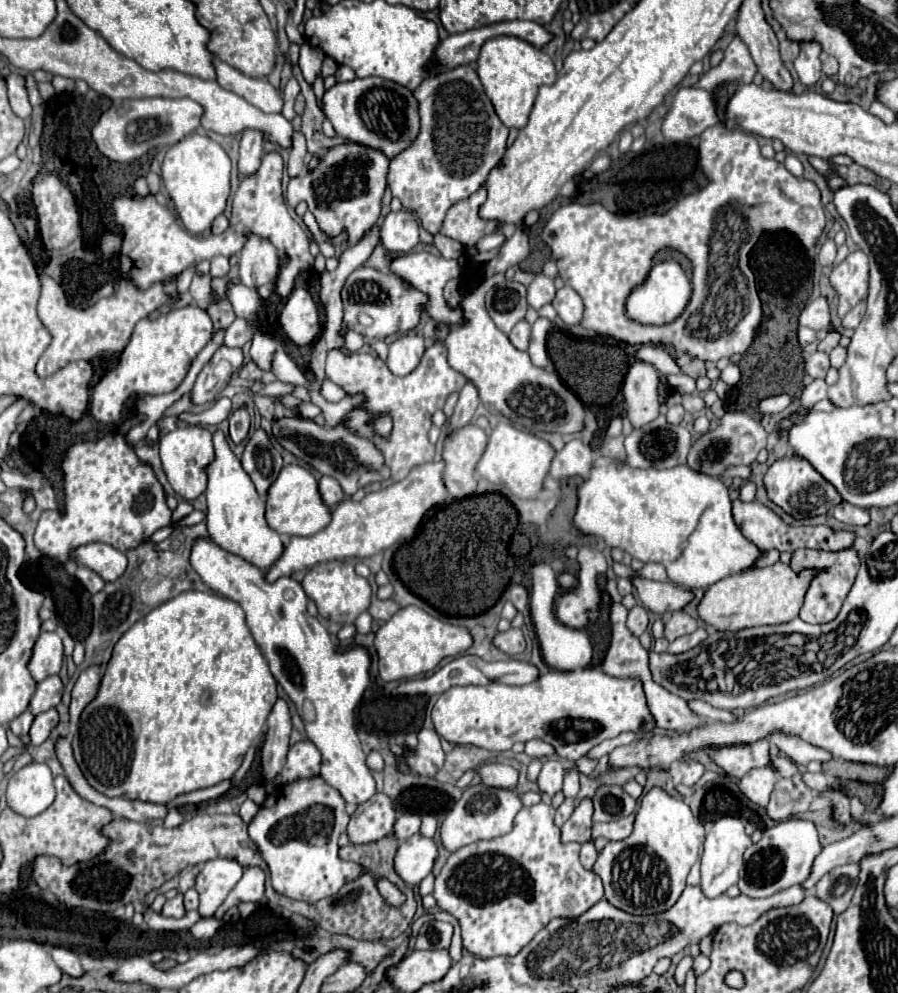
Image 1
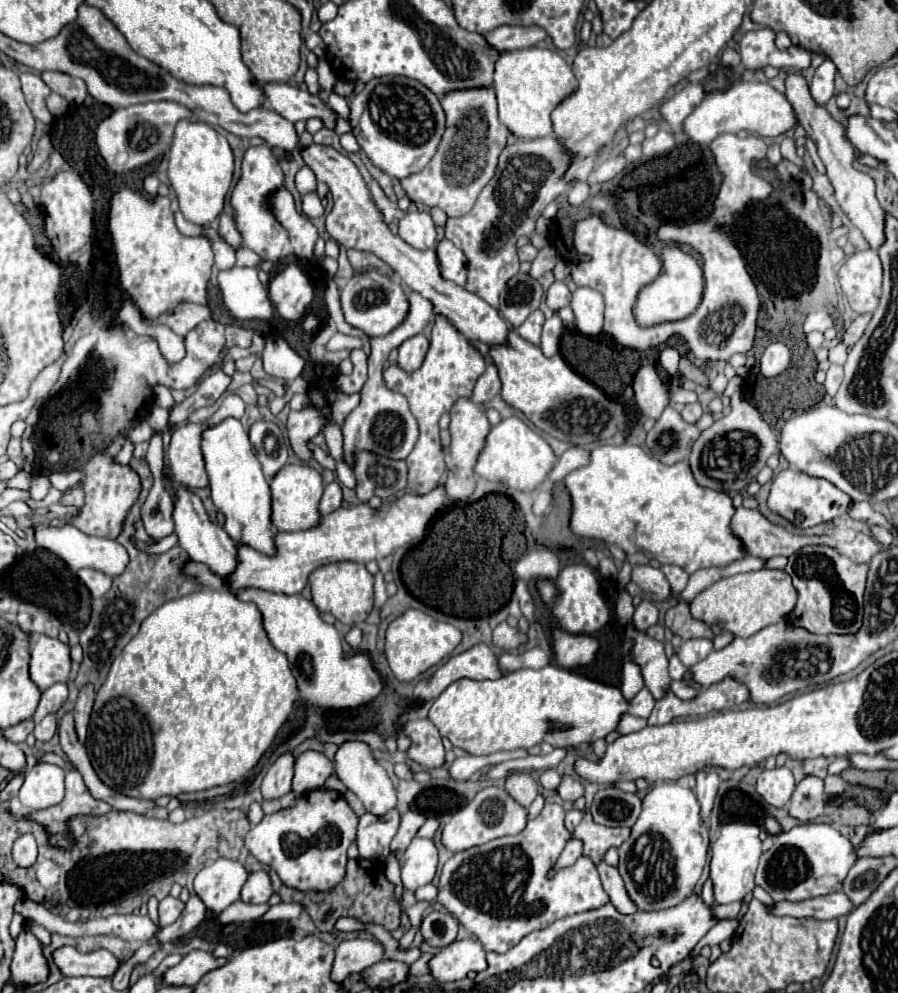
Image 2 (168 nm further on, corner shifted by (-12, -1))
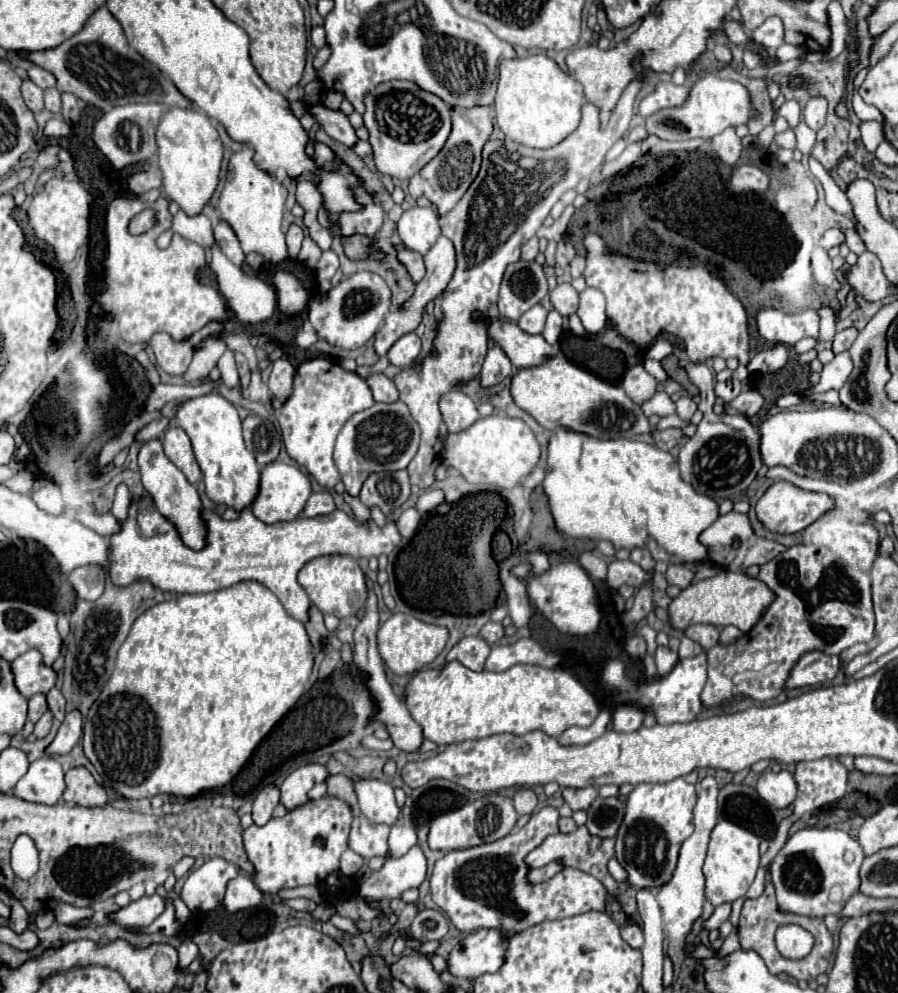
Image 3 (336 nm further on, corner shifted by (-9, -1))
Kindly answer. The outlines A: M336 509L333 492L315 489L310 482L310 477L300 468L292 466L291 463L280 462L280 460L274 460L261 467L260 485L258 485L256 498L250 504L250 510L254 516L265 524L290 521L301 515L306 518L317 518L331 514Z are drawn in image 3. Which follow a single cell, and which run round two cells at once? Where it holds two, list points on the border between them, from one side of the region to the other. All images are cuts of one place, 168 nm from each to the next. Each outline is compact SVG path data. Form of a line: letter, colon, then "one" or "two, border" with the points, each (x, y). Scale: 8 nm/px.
A: two, border (314, 488), (305, 501), (301, 514)

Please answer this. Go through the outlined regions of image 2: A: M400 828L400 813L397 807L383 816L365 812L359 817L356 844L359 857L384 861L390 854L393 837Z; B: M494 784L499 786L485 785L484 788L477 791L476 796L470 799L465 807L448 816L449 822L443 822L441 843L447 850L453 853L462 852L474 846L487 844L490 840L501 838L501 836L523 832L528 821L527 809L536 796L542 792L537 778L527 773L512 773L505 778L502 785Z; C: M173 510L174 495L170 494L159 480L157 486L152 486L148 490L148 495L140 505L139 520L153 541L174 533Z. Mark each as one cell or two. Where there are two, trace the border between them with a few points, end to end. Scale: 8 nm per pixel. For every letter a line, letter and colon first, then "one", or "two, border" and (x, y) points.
A: one
B: two, border (502, 785), (513, 797), (526, 809)
C: one

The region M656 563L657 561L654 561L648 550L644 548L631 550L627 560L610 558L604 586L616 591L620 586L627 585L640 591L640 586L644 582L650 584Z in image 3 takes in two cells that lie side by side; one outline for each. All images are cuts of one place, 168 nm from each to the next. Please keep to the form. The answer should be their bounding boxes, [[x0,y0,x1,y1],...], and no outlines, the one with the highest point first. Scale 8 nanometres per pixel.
[[629,548,657,574],[604,558,653,591]]

